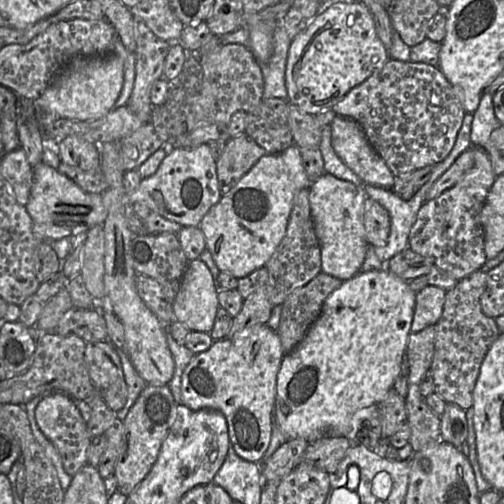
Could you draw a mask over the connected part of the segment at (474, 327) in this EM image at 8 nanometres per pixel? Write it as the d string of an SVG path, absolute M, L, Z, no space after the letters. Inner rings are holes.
M477 270L458 281L456 286L446 292L444 309L436 323L435 351L431 365L434 378L434 392L446 403L458 405L464 411L473 406L473 391L478 379L483 360L491 345L500 335L495 319L486 316L481 308L480 297L485 290L486 272Z

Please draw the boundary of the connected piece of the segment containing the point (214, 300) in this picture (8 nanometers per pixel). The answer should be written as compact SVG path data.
M199 259L188 261L173 302L174 320L184 324L190 331L210 333L219 308L217 293L218 286L206 264Z

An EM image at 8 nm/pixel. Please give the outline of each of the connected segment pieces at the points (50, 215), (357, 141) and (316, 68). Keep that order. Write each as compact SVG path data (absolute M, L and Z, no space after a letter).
M43 162L33 167L33 184L25 208L37 232L49 241L86 233L94 225L103 224L107 217L102 194L82 190L66 175Z
M336 115L330 126L332 147L341 161L365 184L391 189L395 176L371 146L359 124Z
M349 1L326 5L290 45L285 75L288 101L303 112L320 114L379 71L388 59L365 4Z

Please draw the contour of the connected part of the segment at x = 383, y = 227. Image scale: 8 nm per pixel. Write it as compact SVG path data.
M368 196L364 202L363 223L367 243L373 247L385 246L391 229L389 213Z

